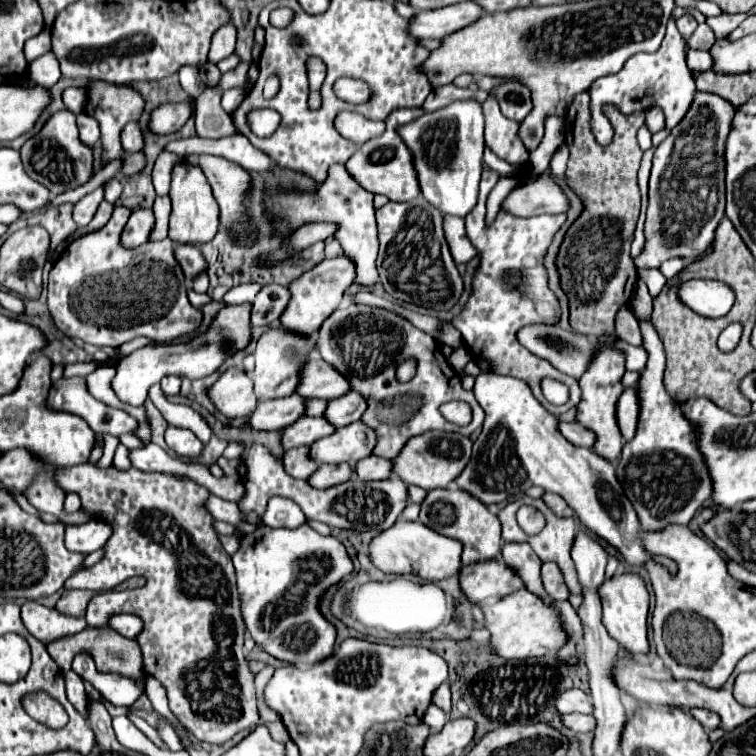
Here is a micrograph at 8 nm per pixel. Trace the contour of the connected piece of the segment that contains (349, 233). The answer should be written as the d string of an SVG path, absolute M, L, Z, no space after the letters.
M332 165L328 171L328 179L318 185L316 195L300 195L300 193L284 193L276 195L274 201L274 213L282 217L280 231L286 229L298 229L308 223L338 223L340 229L336 233L336 239L342 243L344 253L354 261L356 267L356 283L364 287L372 287L378 283L376 273L376 255L378 255L378 237L376 237L376 219L374 219L374 195L368 193L354 177L346 171L344 165Z

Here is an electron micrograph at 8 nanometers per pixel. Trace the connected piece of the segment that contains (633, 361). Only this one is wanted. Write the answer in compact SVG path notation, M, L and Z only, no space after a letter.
M618 343L618 347L626 353L626 369L628 371L642 371L648 359L648 353L644 347L634 347L628 343Z

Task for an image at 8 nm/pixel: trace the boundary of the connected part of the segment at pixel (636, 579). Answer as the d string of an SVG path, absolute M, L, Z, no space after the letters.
M622 573L614 575L612 579L606 579L598 589L600 601L602 601L602 623L610 637L614 637L624 649L628 649L632 655L648 653L648 631L646 631L646 617L648 617L648 605L650 595L646 589L646 583L636 573Z

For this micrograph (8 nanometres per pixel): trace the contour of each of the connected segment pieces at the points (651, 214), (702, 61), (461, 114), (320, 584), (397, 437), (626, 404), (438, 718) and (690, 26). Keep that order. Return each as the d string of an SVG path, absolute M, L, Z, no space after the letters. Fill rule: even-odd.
M696 91L696 97L670 135L656 147L654 151L654 161L652 161L652 173L650 173L650 205L646 213L646 249L644 253L634 259L638 269L644 267L660 267L666 259L670 257L690 257L696 259L700 253L706 251L706 247L712 243L716 225L724 217L724 175L726 175L726 161L724 161L724 145L730 133L732 117L734 117L736 107L706 91Z
M689 49L686 59L688 59L688 67L692 69L692 73L710 71L713 64L712 55L710 55L709 51Z
M476 99L454 101L452 105L434 113L424 113L424 117L398 129L414 155L424 199L446 215L466 217L478 201L484 151L484 115L478 107Z
M308 525L298 529L264 527L244 535L240 541L242 547L232 555L232 561L238 577L242 615L252 639L272 657L296 667L310 667L330 657L334 651L336 627L318 607L324 591L354 571L346 547L334 537L322 537Z
M350 305L346 309L336 309L320 327L316 349L322 359L334 365L340 373L344 373L354 391L362 393L368 401L368 409L362 417L362 423L372 427L378 433L378 445L374 455L394 459L396 453L406 445L408 439L418 433L426 433L432 429L438 431L454 431L470 437L484 423L484 411L472 391L466 391L460 383L460 375L450 367L438 343L424 331L416 329L410 321L402 319L396 313L374 309L368 305ZM400 353L410 353L418 359L418 369L412 381L396 383L394 369L400 363ZM450 399L464 399L472 411L474 419L466 427L458 427L448 423L438 411L442 403Z
M636 387L626 389L616 405L616 417L618 417L618 425L622 431L622 437L626 441L630 441L636 433L636 421L638 421L638 411L640 411L640 403L636 397Z
M430 705L424 715L424 723L430 727L432 733L438 733L446 725L446 713L438 705Z
M684 15L684 17L676 19L676 25L678 25L680 35L682 35L686 41L688 41L688 39L690 39L690 35L694 33L694 29L698 27L698 23L696 23L696 19L694 19L692 15Z

